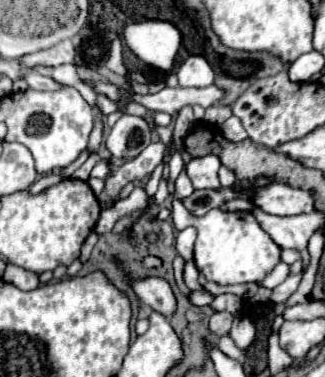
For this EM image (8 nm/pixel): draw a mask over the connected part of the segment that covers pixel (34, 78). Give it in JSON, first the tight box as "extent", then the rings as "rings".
{"extent":[21,72,61,90],"rings":[[[25,72],[21,78],[23,78],[23,80],[29,84],[29,88],[33,88],[33,90],[57,90],[57,88],[61,88],[59,82],[55,82],[55,80],[49,78],[49,76],[43,76],[43,74],[39,74],[39,72]]]}

